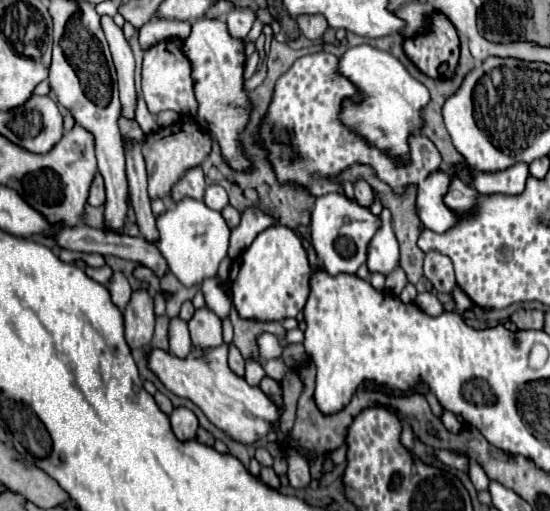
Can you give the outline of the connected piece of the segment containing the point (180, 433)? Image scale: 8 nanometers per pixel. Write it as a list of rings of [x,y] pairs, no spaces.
[[[174,408],[174,412],[170,414],[170,424],[172,424],[172,432],[176,434],[178,440],[194,440],[196,438],[198,418],[188,408]]]

